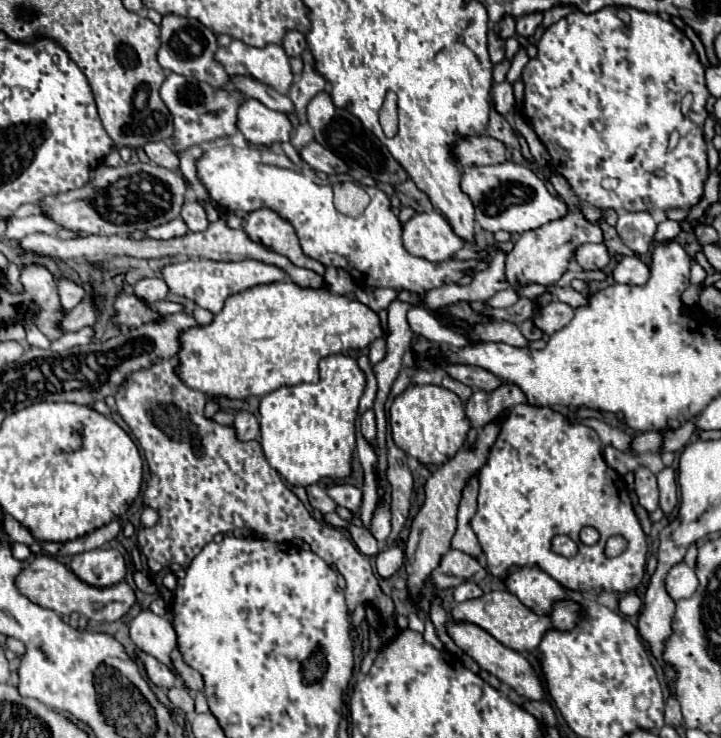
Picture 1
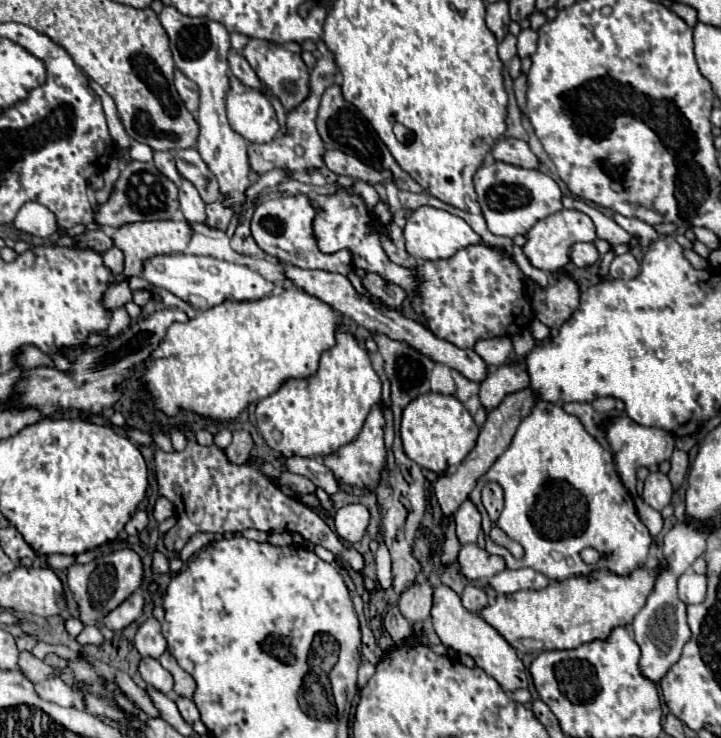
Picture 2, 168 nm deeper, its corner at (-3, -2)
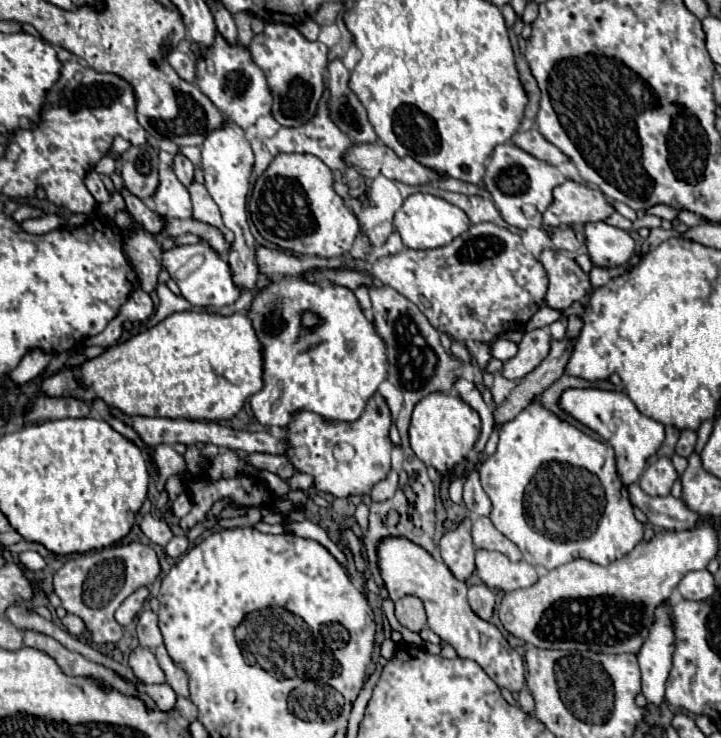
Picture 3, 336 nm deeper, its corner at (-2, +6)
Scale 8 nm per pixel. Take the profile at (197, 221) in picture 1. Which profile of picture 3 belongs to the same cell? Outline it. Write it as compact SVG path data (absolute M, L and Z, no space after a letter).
M177 152L177 154L173 156L173 170L175 170L177 178L179 178L185 186L189 186L189 184L193 182L195 166L193 166L193 164L191 164L191 160L189 160L187 156L183 156L181 152Z

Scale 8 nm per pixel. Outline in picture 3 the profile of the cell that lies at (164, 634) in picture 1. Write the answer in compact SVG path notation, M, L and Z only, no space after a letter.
M145 608L137 620L137 636L139 636L139 644L143 648L157 648L163 644L163 636L159 632L159 626L157 626L157 614L149 608Z

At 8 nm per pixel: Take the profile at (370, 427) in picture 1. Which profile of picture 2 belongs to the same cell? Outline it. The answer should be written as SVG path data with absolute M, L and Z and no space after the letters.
M374 406L364 422L362 432L358 438L346 446L342 446L334 456L326 456L324 464L334 472L334 476L350 486L374 490L380 480L380 470L386 462L386 448L384 448L384 416L378 406Z

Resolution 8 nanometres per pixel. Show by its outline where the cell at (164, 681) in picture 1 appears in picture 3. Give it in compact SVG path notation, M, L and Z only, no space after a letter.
M135 648L129 656L129 668L133 670L135 678L139 678L145 684L161 684L165 682L165 674L161 672L157 658L147 648Z

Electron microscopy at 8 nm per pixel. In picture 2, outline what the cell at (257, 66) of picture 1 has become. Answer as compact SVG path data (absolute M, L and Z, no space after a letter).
M250 40L240 50L240 54L256 70L258 78L274 92L274 96L278 96L278 100L282 102L286 110L292 110L308 96L308 70L300 58L300 46L296 42L290 42L288 46L284 46L284 44L274 44L268 40Z

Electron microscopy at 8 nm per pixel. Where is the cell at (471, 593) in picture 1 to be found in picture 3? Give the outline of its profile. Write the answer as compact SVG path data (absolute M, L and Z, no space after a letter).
M485 584L471 586L469 588L469 606L479 618L491 620L491 616L495 612L495 594Z

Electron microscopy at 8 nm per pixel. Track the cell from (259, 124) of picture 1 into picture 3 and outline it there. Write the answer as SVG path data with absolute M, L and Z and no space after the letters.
M217 32L217 40L213 42L213 48L209 48L209 52L205 52L205 56L201 56L201 60L195 60L195 70L197 70L197 86L199 90L229 118L233 120L237 126L241 126L243 130L251 124L255 124L255 120L259 116L265 116L271 112L271 90L267 86L265 74L261 72L261 68L257 68L257 64L251 58L249 48L245 48L243 44L229 44L219 32Z

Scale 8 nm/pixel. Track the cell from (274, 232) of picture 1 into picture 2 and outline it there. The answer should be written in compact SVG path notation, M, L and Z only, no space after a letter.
M268 192L254 210L252 224L250 224L252 236L266 254L278 258L280 262L294 264L300 268L338 272L344 276L350 274L352 260L346 250L340 250L336 254L322 254L318 250L316 240L312 236L312 218L314 218L314 208L310 206L310 200L306 196L280 196L278 192Z

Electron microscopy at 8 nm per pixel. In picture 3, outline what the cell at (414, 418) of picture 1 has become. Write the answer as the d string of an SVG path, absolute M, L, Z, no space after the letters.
M433 392L425 396L415 406L411 426L409 426L409 438L415 456L427 466L433 466L439 474L447 474L457 464L461 464L471 452L471 448L475 446L479 434L481 434L479 414L461 398L443 392Z

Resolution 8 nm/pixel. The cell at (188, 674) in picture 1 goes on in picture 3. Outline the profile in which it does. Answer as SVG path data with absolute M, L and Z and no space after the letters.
M163 646L155 648L155 656L159 660L161 670L167 676L167 684L177 692L177 696L185 696L187 698L189 696L189 690L187 690L187 674L179 666L173 664L173 660L169 658L169 654L167 654L167 650Z

